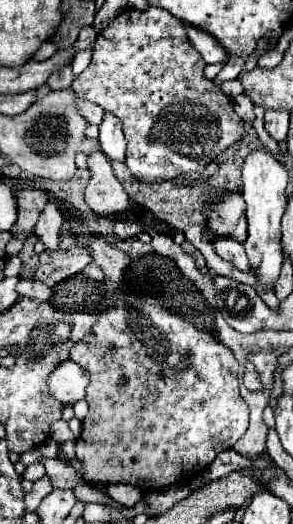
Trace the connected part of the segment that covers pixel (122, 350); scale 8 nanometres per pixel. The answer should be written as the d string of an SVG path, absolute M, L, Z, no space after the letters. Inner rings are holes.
M69 217L67 225L69 227L81 227L81 231L77 231L77 241L81 241L81 245L89 249L91 259L103 269L107 303L109 303L109 309L97 313L97 317L99 317L97 325L93 325L93 329L85 335L85 339L79 341L71 349L71 361L75 361L83 369L87 369L89 375L91 375L91 383L87 385L87 395L85 395L85 399L89 403L89 413L87 413L87 417L83 421L83 431L81 431L81 437L77 439L77 447L75 447L77 459L85 465L83 479L89 481L89 483L103 483L103 485L107 485L107 483L129 483L129 485L139 487L141 491L155 491L155 489L163 489L163 487L169 487L169 485L189 485L193 477L207 471L209 463L217 457L217 453L231 449L243 437L243 433L247 431L249 409L247 409L247 405L241 399L239 389L237 389L237 385L239 385L237 383L239 365L237 365L233 353L229 353L229 349L223 343L219 343L215 337L207 335L205 331L195 329L185 319L181 319L177 315L171 315L169 311L161 309L161 305L157 305L153 299L149 299L149 297L133 297L133 293L129 293L129 291L121 291L121 295L115 295L113 285L117 285L117 281L121 281L121 277L125 277L125 269L127 269L127 265L131 261L129 255L115 249L113 245L109 245L99 233L93 233L93 229L87 223L83 223L79 217Z

